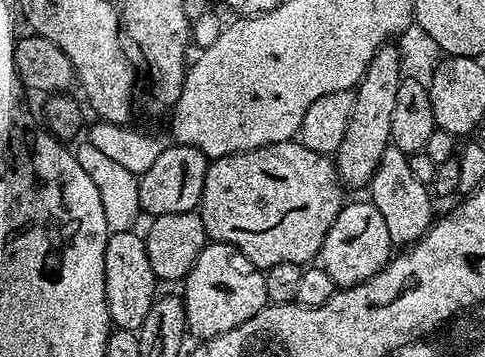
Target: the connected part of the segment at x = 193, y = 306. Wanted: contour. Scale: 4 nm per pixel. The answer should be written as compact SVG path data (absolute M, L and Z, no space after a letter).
M207 242L196 265L184 280L186 325L195 340L205 341L220 333L228 333L248 321L267 306L266 277L254 264L227 243Z

